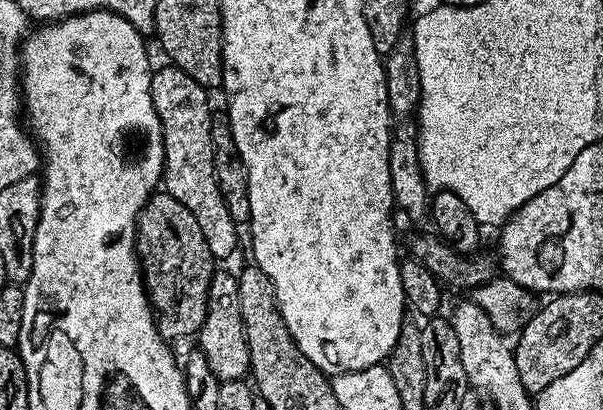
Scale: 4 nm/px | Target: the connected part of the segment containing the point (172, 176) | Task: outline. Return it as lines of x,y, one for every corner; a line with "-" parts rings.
164,64
161,70
159,67
153,73
150,92
164,144
163,189
174,196
178,204
186,204
186,208
190,208
194,220
198,220
198,228
202,228
202,236
206,236
206,248
210,248
213,259
228,258
235,252
240,234
236,231
239,230
238,224
226,209
226,200
222,200
214,172
214,109
208,103
209,91
200,86
198,80
190,80
190,76
177,66

